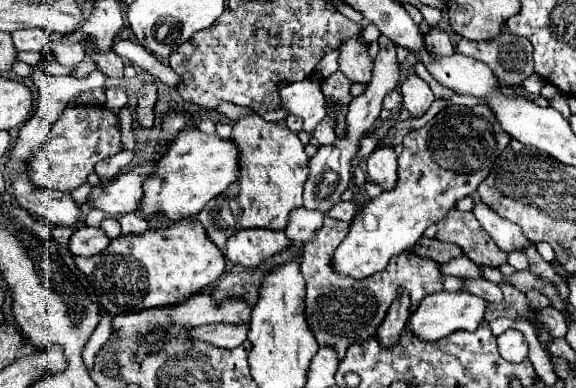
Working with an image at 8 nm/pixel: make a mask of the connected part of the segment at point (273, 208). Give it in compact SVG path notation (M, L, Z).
M257 113L233 123L231 139L241 151L241 179L235 191L207 203L199 221L205 227L209 239L223 251L231 233L241 229L271 229L283 231L291 209L303 205L303 185L309 177L303 143L291 129L281 129L277 123L269 123Z

